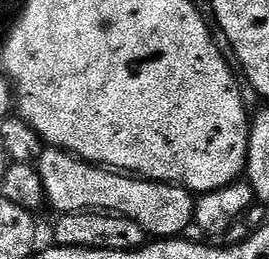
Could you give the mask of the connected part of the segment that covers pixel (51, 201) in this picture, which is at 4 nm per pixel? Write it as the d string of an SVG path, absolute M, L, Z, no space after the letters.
M45 147L42 155L35 162L39 176L42 177L42 185L45 188L45 201L48 208L54 209L54 214L87 213L90 211L104 211L115 213L123 217L129 217L139 227L145 229L146 234L153 239L177 239L188 225L195 221L195 197L188 189L171 185L163 181L147 181L136 175L126 175L120 171L104 168L100 165L91 165L80 157L65 152L64 149Z

